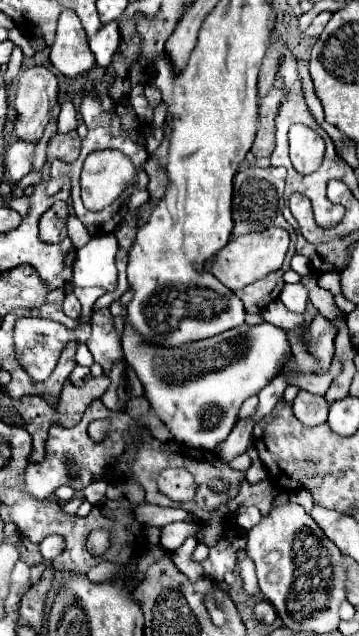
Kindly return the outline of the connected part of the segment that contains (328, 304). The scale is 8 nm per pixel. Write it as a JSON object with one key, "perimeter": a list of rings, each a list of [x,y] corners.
{"perimeter":[[[302,277],[302,283],[308,287],[308,297],[312,301],[312,305],[324,315],[328,317],[330,321],[336,321],[340,319],[340,315],[336,313],[336,305],[334,305],[334,297],[330,291],[318,287],[316,279],[314,277]]]}

